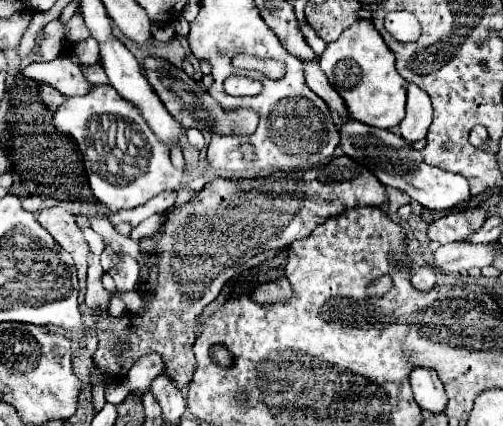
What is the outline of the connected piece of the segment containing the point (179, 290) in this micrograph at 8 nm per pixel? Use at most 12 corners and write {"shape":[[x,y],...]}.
{"shape":[[350,156],[206,184],[140,242],[142,316],[96,318],[96,364],[158,352],[182,388],[202,310],[240,264],[384,184]]}

